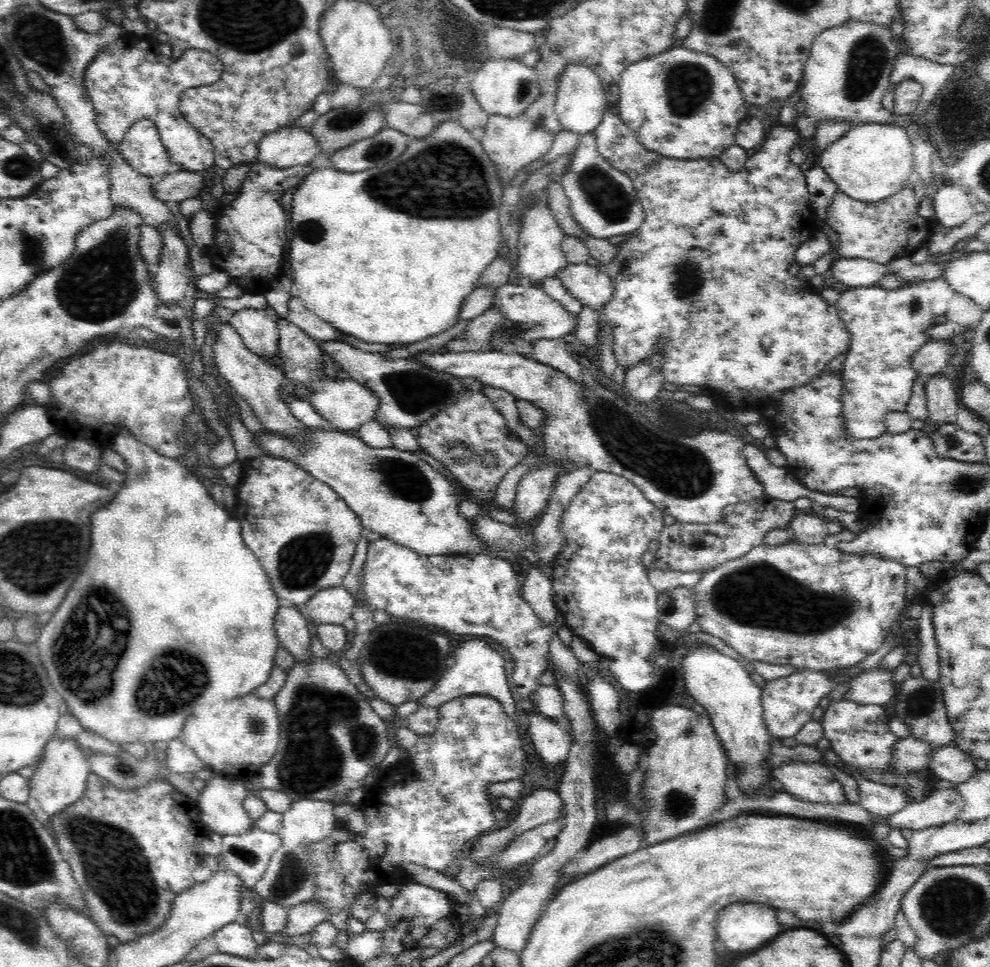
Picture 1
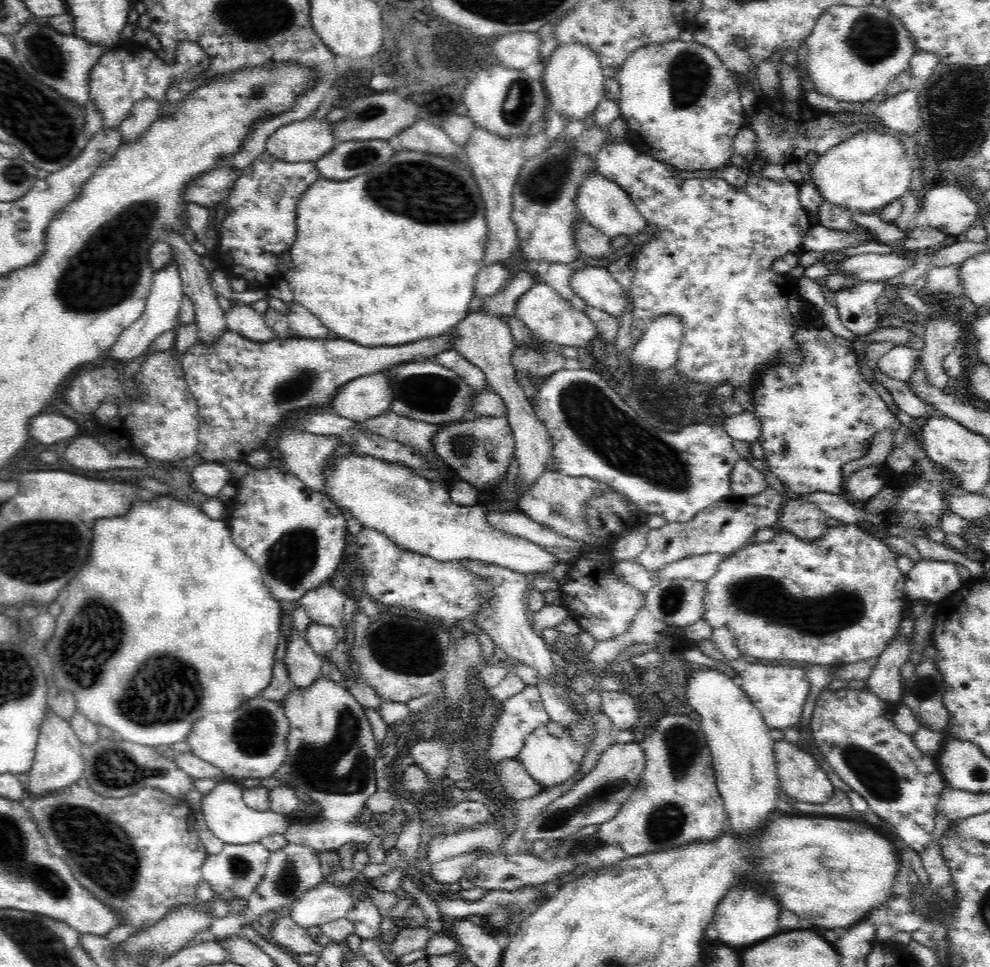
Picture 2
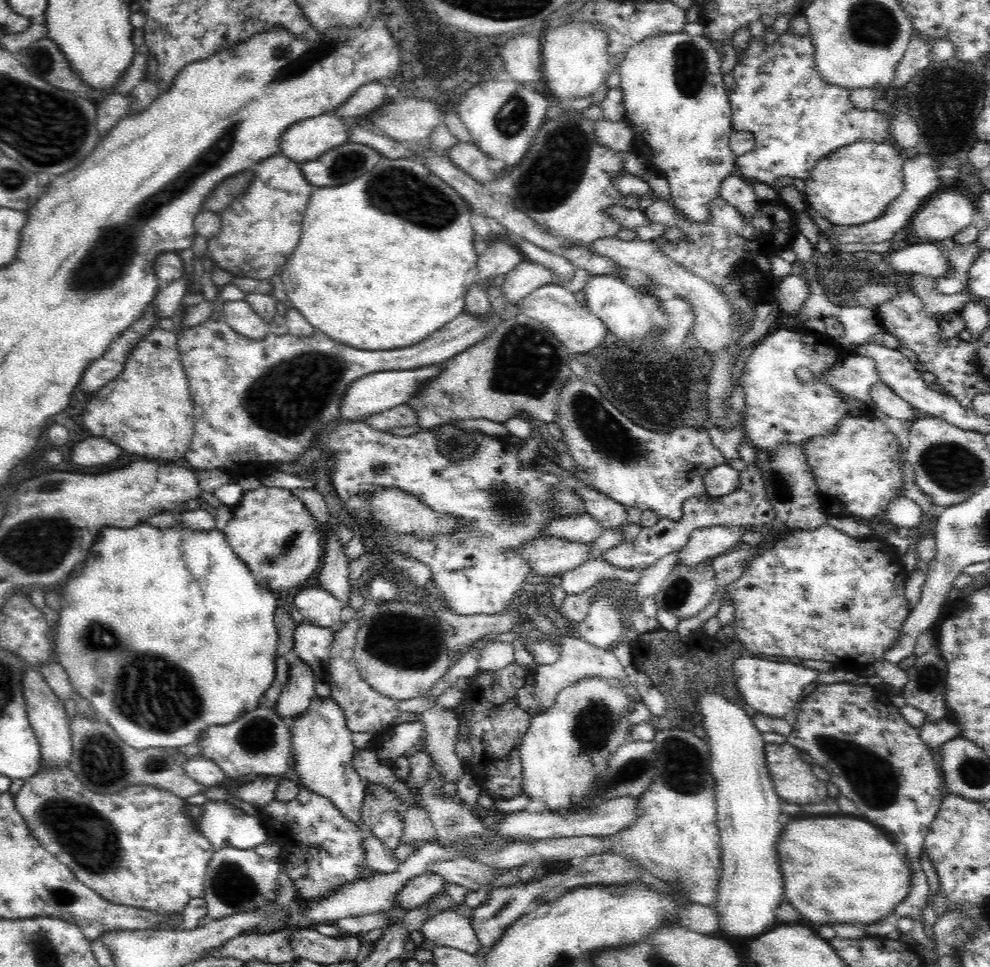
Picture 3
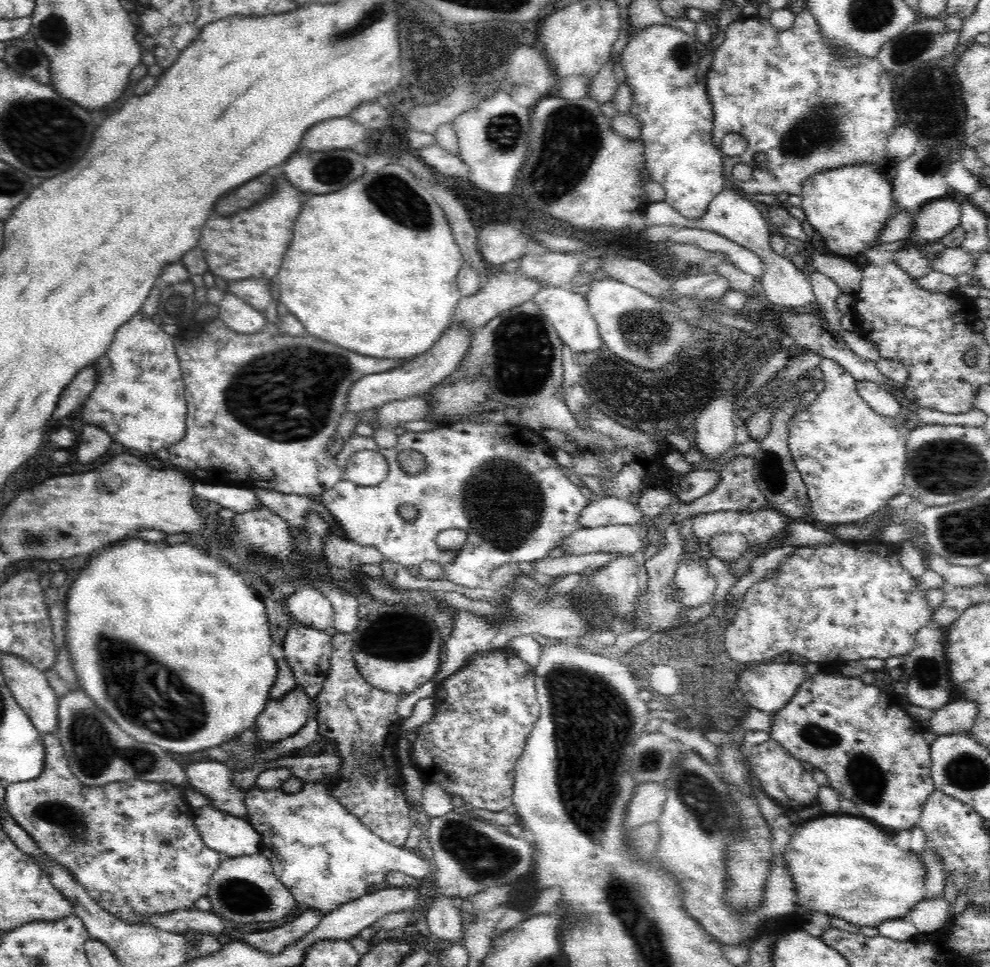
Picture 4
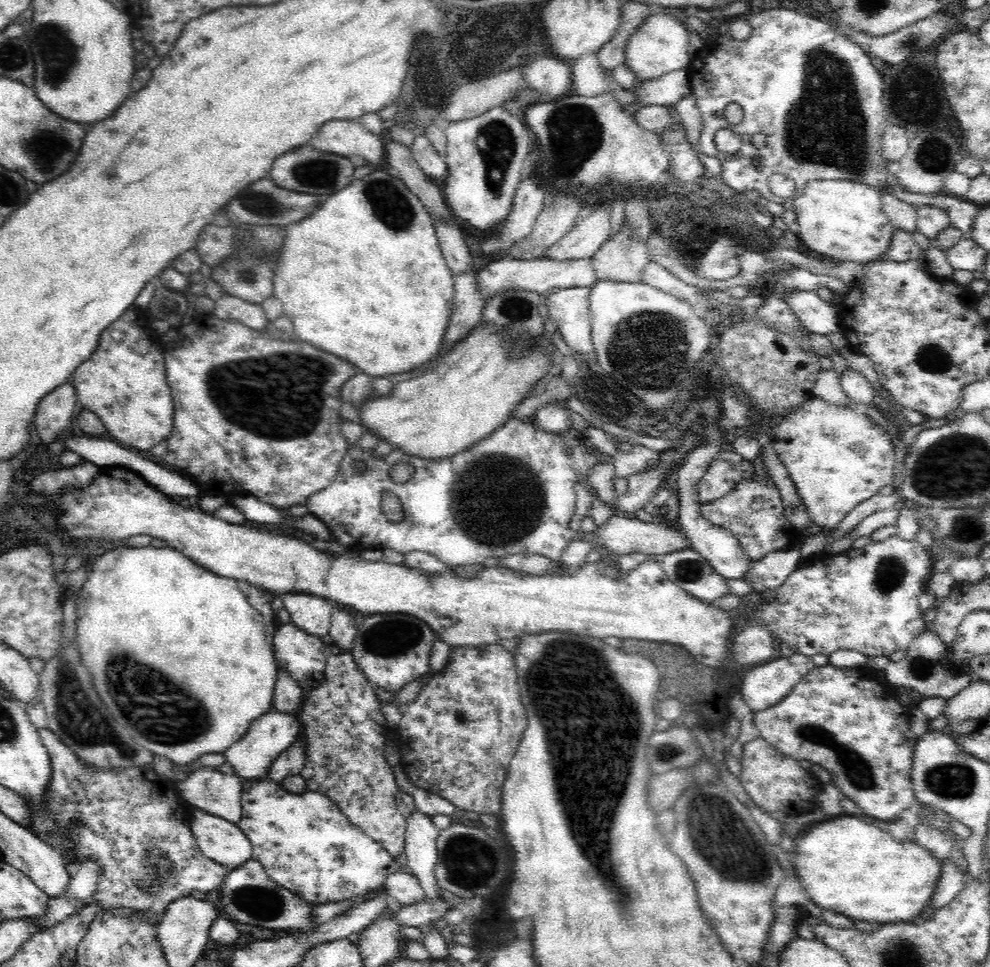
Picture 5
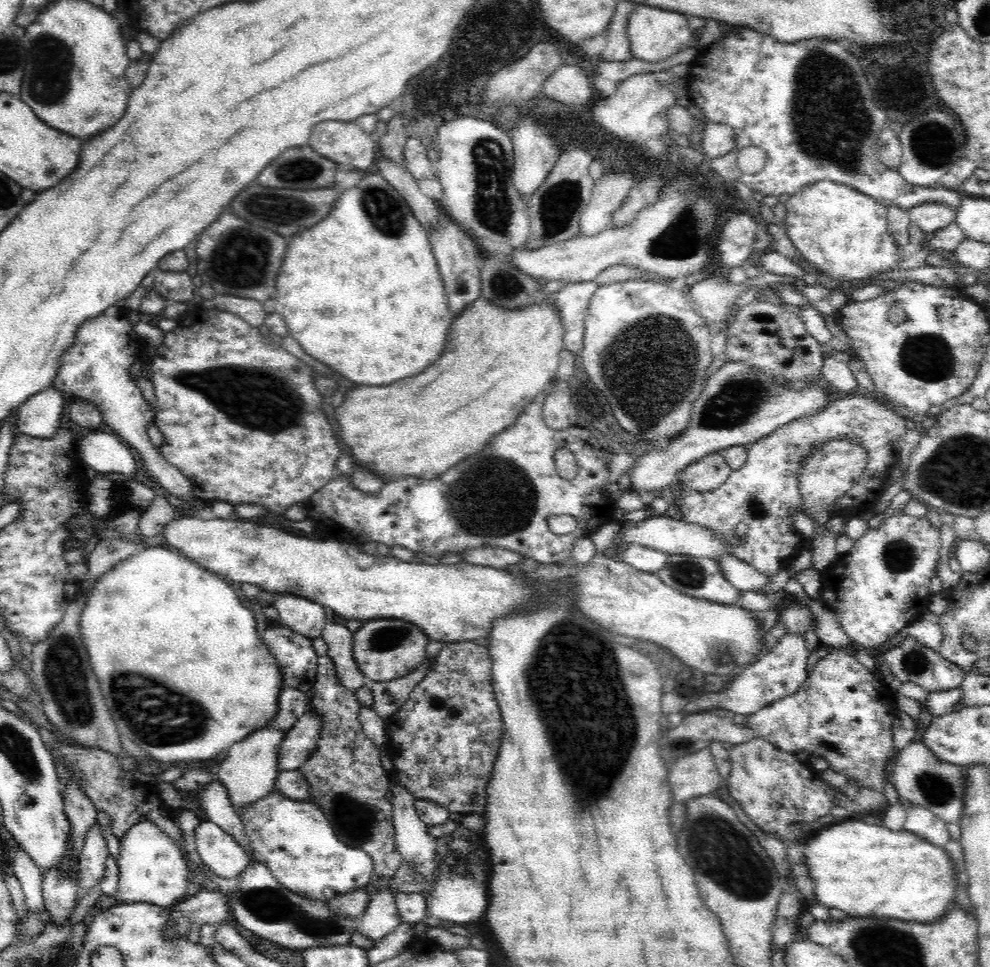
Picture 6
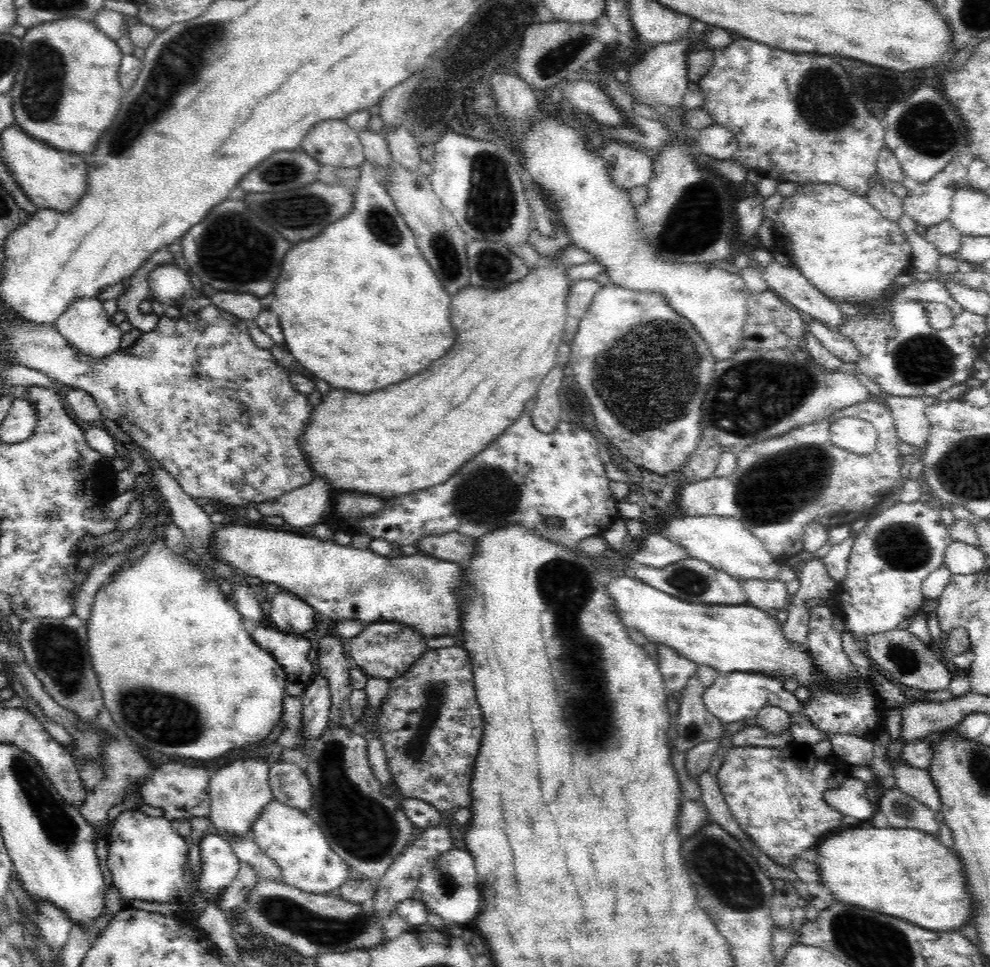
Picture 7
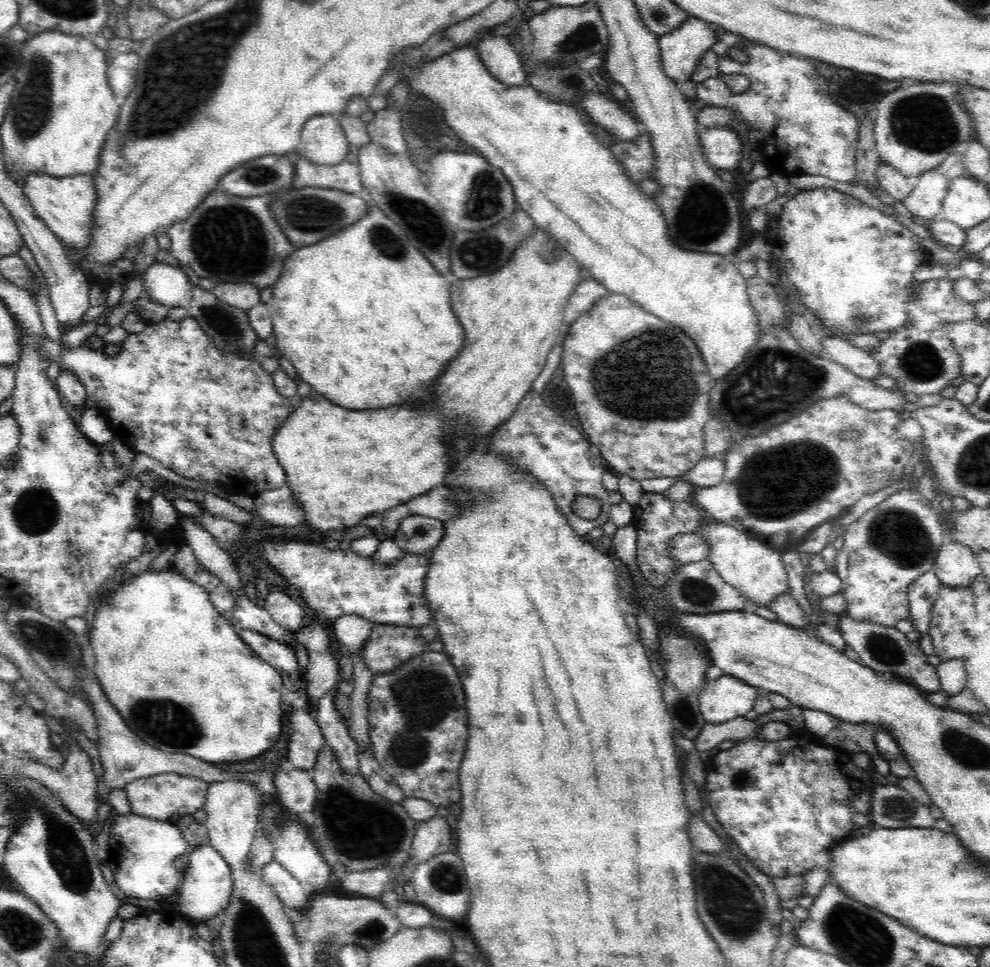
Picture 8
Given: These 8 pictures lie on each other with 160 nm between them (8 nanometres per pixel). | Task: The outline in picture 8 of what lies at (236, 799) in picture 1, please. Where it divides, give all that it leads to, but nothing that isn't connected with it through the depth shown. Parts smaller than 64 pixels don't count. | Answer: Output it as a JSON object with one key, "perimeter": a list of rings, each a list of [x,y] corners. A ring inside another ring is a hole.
{"perimeter":[[[206,842],[197,848],[190,849],[185,861],[187,866],[182,872],[179,886],[178,911],[194,920],[207,920],[222,915],[234,890],[232,869],[226,859],[218,853],[214,846]]]}

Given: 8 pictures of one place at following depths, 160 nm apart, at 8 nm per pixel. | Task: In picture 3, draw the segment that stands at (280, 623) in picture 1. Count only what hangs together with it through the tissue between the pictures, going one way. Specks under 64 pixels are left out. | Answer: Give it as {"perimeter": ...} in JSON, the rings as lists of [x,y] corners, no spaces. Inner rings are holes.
{"perimeter":[[[294,649],[286,654],[285,659],[289,664],[289,679],[274,706],[274,711],[278,711],[280,717],[290,722],[294,717],[305,713],[312,703],[312,698],[316,695],[316,680],[312,667],[300,659]]]}

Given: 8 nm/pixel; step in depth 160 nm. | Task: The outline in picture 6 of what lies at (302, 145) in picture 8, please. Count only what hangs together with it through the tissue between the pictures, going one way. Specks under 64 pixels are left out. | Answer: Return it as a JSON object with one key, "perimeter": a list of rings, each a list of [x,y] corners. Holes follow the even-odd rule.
{"perimeter":[[[354,121],[319,122],[309,139],[309,146],[336,164],[352,164],[361,173],[372,171],[378,158],[378,143]]]}

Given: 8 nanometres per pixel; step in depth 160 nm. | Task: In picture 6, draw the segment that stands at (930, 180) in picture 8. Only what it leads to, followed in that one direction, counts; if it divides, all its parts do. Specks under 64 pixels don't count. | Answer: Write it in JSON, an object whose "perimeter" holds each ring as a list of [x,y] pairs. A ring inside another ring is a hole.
{"perimeter":[[[924,202],[908,209],[911,223],[916,224],[924,233],[936,233],[948,224],[955,222],[957,216],[947,204]]]}

